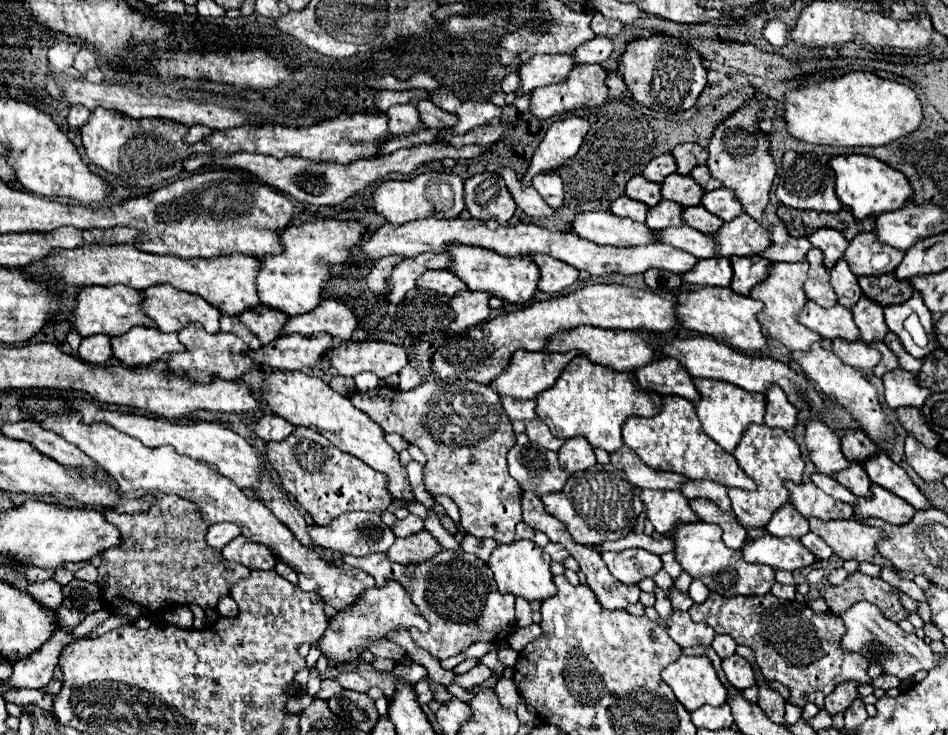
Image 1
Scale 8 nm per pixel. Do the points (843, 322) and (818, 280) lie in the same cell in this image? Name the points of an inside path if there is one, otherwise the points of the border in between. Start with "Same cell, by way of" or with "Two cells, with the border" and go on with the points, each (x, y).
Two cells, with the border (808, 301), (816, 302), (821, 308), (826, 309), (832, 308), (833, 306), (835, 306), (835, 304), (838, 303)

